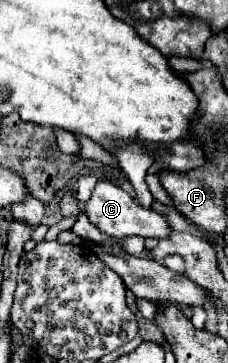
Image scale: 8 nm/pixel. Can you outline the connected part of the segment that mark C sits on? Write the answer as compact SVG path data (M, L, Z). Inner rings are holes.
M99 180L93 188L91 198L85 202L85 214L93 226L97 226L103 234L111 238L127 238L127 236L141 236L141 238L165 238L171 228L167 226L167 220L157 214L155 210L141 208L119 184L111 180Z

